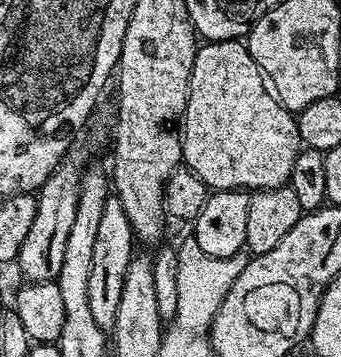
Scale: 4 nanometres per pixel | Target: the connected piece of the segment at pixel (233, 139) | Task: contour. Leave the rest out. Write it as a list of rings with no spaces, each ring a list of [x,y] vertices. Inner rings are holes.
[[[241,39],[211,40],[199,47],[180,135],[185,167],[191,168],[210,190],[283,187],[300,150],[295,113],[289,112],[268,87]]]

